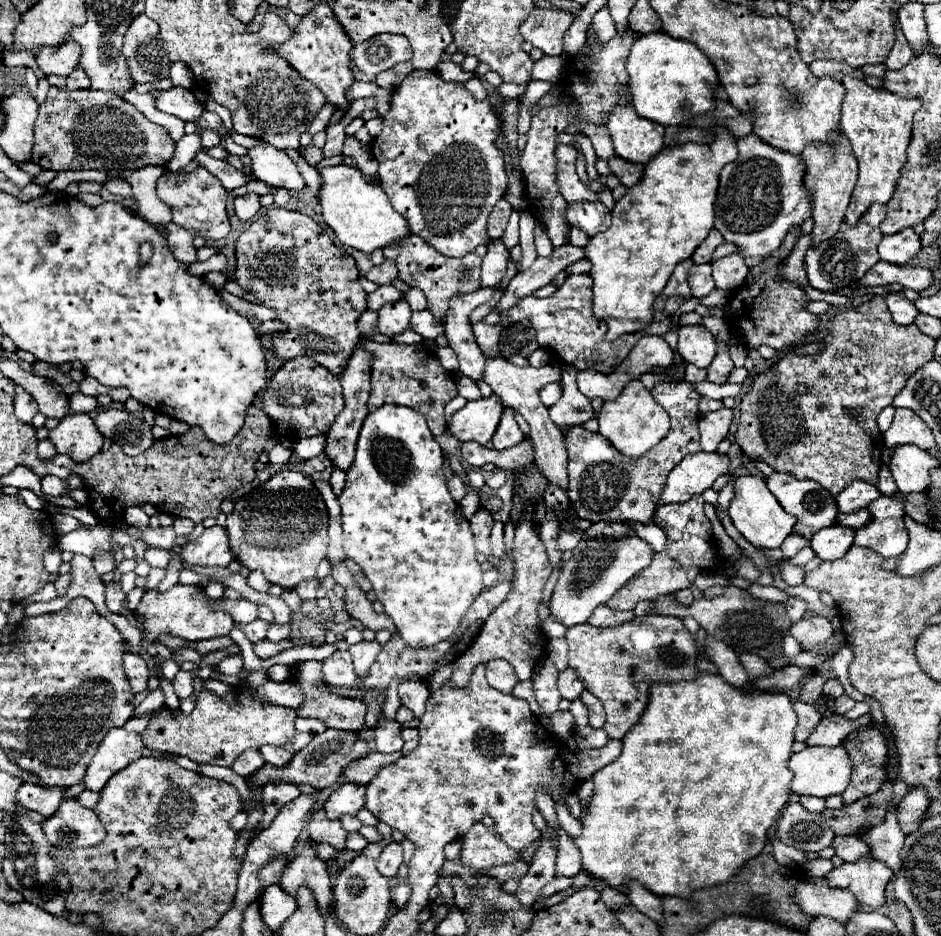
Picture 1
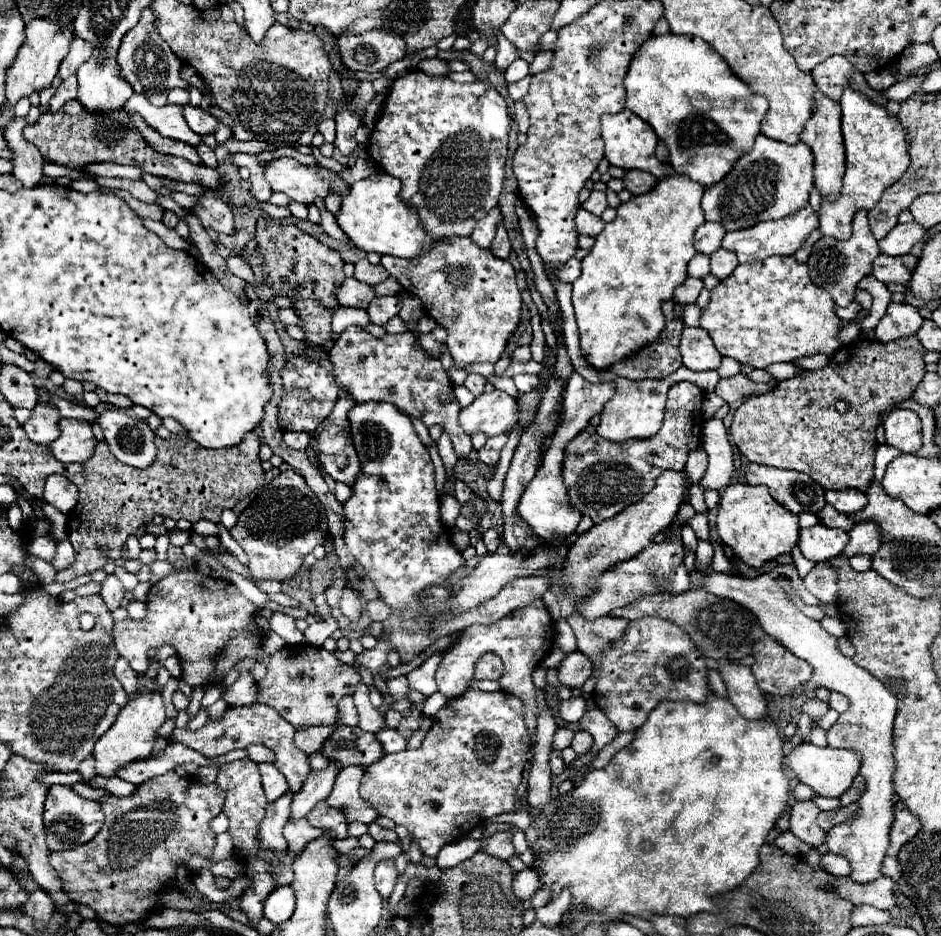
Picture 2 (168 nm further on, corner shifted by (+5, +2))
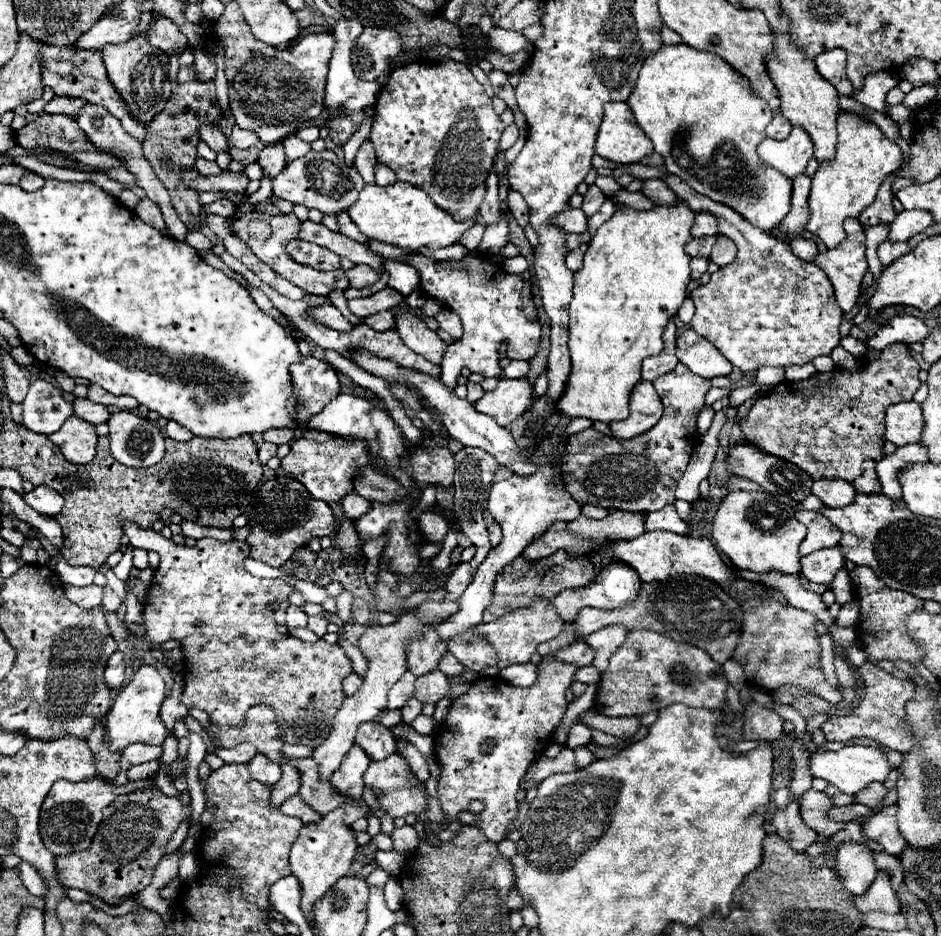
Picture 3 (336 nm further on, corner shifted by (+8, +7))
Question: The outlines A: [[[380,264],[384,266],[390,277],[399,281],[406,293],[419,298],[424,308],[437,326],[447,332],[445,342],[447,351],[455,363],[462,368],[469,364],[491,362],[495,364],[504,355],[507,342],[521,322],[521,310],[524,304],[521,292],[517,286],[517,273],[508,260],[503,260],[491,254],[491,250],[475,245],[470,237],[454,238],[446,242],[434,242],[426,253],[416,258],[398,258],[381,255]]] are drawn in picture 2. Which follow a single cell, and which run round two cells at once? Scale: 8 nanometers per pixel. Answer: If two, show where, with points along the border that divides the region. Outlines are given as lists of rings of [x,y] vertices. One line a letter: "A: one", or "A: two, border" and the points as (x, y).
A: one

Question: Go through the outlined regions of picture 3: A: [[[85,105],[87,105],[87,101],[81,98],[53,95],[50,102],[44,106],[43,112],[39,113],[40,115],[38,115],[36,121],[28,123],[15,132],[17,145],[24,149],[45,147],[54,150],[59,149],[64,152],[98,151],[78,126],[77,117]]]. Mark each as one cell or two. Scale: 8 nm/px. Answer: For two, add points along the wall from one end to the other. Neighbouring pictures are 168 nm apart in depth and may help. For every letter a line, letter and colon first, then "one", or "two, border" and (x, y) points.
A: two, border (43, 112), (67, 114), (76, 119)

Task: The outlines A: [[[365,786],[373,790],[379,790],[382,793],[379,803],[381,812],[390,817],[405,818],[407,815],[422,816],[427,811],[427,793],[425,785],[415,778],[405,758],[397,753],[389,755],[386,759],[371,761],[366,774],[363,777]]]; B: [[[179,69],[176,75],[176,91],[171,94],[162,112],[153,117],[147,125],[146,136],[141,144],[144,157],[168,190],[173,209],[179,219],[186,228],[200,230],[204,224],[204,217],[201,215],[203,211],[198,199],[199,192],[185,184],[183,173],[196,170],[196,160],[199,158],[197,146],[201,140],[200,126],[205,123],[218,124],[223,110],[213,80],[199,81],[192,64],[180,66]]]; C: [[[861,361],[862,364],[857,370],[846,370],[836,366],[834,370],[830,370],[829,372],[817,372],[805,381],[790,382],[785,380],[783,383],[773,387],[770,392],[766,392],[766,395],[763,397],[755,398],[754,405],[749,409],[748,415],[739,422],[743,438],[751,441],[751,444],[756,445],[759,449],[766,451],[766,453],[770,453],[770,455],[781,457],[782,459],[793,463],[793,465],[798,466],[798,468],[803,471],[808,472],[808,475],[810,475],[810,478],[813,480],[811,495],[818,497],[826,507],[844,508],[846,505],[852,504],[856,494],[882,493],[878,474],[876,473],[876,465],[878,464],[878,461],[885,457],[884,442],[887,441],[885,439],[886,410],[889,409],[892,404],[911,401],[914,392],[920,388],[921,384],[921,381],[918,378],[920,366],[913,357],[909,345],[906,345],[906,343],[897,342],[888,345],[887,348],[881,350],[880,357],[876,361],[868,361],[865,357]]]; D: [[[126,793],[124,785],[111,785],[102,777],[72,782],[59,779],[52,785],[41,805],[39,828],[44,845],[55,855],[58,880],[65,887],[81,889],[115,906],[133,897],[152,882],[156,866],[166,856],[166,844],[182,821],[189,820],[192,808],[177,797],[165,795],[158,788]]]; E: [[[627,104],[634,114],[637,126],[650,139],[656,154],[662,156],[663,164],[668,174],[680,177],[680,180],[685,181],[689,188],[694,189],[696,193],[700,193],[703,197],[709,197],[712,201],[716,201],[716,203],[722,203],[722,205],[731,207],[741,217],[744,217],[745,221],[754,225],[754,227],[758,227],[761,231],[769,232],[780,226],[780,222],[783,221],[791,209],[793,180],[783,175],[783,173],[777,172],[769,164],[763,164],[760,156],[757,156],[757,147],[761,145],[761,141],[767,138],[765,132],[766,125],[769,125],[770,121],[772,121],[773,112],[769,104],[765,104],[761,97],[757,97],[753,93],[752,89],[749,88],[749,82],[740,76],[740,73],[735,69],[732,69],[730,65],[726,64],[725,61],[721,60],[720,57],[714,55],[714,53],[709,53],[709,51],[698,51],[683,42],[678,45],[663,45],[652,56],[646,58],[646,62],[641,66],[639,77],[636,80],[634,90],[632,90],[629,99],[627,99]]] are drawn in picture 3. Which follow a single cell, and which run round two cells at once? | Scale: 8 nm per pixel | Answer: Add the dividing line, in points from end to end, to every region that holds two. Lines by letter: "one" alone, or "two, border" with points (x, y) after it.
A: one
B: one
C: two, border (813, 480), (817, 478), (840, 478), (846, 480), (856, 493)
D: two, border (121, 795), (119, 794), (102, 810), (102, 820), (87, 848), (55, 858)
E: one

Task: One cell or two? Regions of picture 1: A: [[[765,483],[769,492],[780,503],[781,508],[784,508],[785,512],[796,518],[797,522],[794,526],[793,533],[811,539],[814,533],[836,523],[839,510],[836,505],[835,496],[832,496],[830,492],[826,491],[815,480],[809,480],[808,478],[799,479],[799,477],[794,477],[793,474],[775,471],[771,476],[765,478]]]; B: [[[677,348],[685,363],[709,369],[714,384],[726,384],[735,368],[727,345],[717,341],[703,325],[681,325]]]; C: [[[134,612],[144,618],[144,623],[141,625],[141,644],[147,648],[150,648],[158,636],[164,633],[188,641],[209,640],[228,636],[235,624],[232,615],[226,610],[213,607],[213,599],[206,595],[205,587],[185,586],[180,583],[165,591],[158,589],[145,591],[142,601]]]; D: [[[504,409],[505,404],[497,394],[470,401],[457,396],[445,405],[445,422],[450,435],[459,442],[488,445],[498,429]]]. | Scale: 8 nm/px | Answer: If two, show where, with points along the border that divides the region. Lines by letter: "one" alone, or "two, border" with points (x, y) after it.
A: one
B: two, border (717, 341), (716, 352), (709, 370)
C: one
D: two, border (466, 401), (450, 418), (448, 425)

